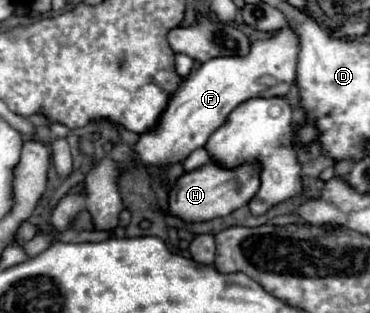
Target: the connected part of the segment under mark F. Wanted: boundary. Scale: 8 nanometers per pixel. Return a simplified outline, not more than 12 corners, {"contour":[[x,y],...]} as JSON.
{"contour":[[289,28],[211,58],[141,134],[143,164],[183,162],[245,100],[287,96]]}

